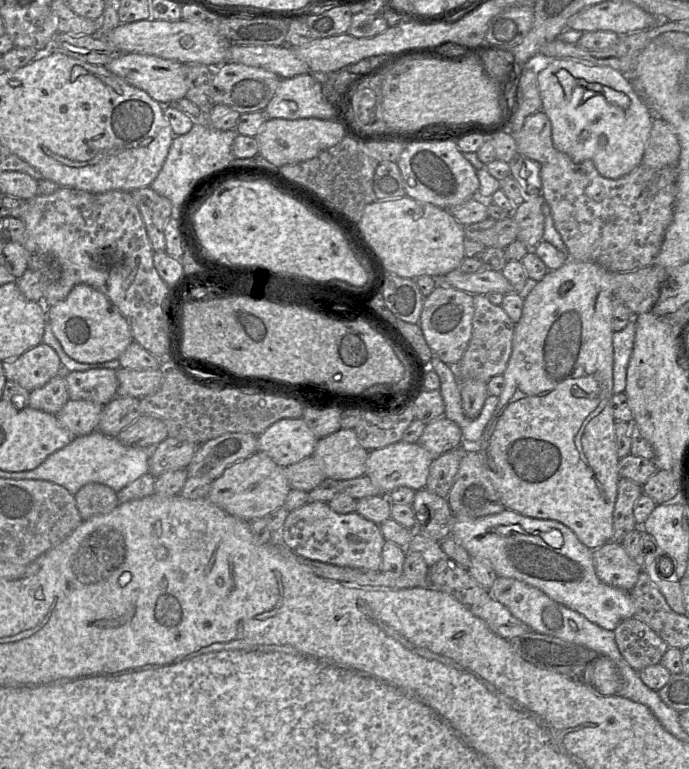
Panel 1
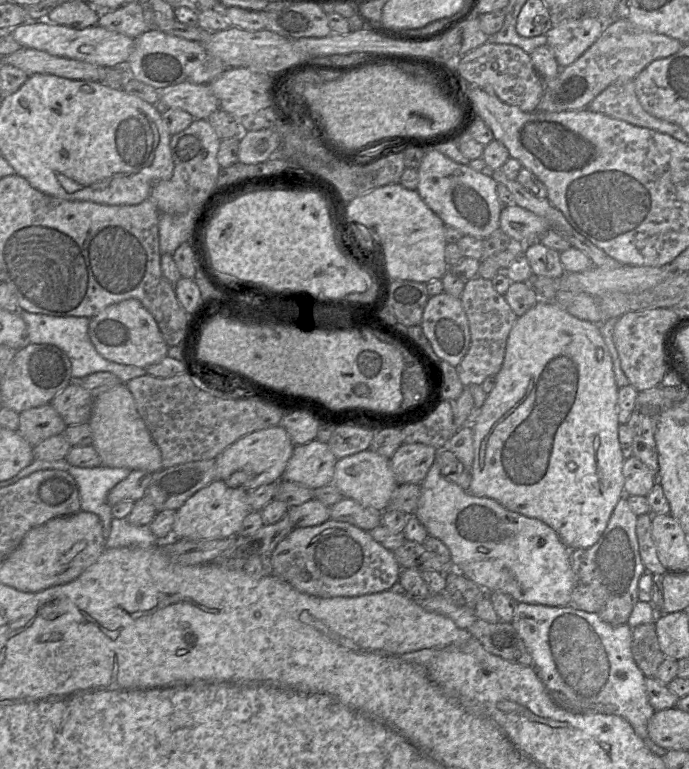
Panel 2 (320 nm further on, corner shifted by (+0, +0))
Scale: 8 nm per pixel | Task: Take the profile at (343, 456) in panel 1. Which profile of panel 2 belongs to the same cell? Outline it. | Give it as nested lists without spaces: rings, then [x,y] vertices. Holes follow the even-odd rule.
[[[313,440],[294,447],[282,479],[311,489],[332,483],[337,458],[327,443]]]

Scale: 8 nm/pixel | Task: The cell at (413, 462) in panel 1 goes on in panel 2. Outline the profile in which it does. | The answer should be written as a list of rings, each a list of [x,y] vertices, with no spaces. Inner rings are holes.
[[[370,450],[337,459],[334,467],[332,484],[343,494],[364,507],[382,513],[387,509],[391,496],[398,486],[396,477],[390,467],[390,458]]]

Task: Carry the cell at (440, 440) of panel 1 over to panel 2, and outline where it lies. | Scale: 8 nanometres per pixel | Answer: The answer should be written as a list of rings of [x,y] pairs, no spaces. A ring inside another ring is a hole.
[[[403,443],[390,458],[390,467],[398,484],[420,484],[432,466],[437,451],[421,443]]]

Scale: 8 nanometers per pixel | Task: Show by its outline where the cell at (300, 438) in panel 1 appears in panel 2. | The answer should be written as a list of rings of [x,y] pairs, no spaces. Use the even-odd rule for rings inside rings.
[[[279,425],[252,432],[238,439],[215,458],[215,480],[225,480],[236,471],[244,471],[247,480],[240,488],[247,492],[262,485],[279,482],[294,447],[287,431]]]

